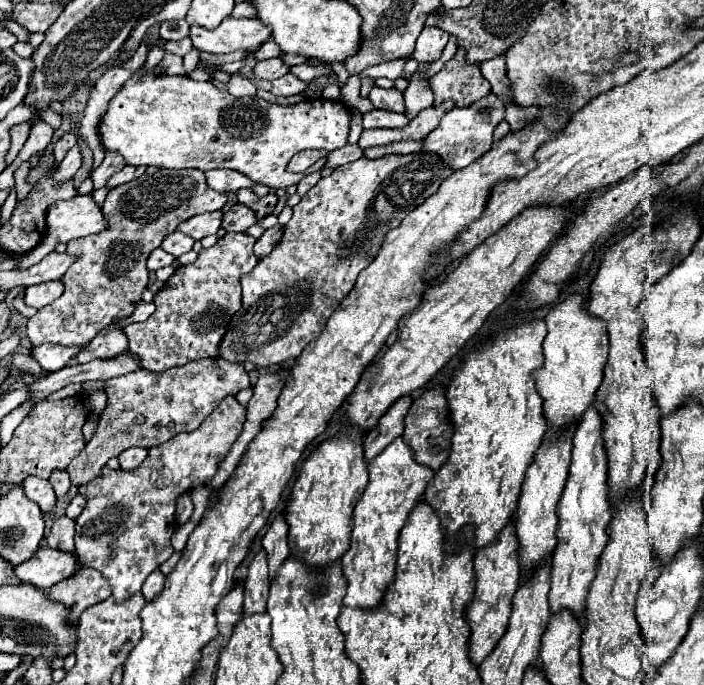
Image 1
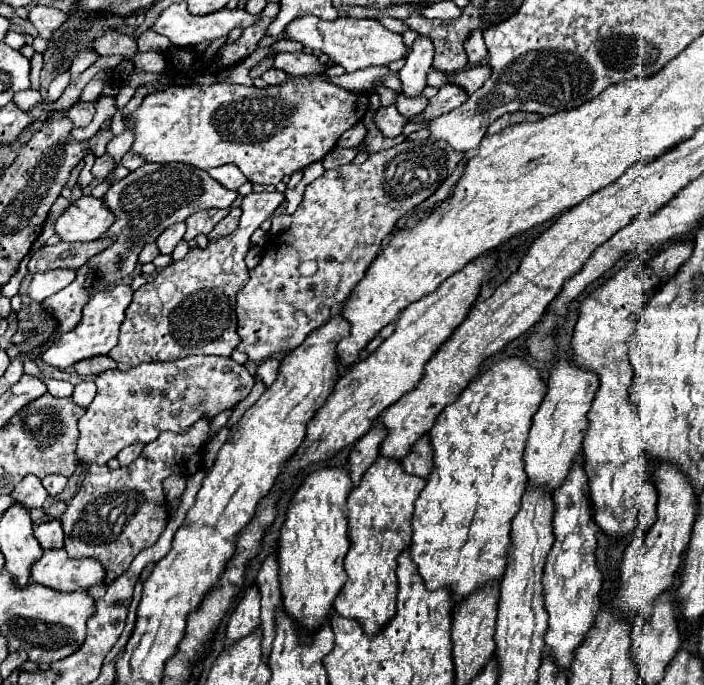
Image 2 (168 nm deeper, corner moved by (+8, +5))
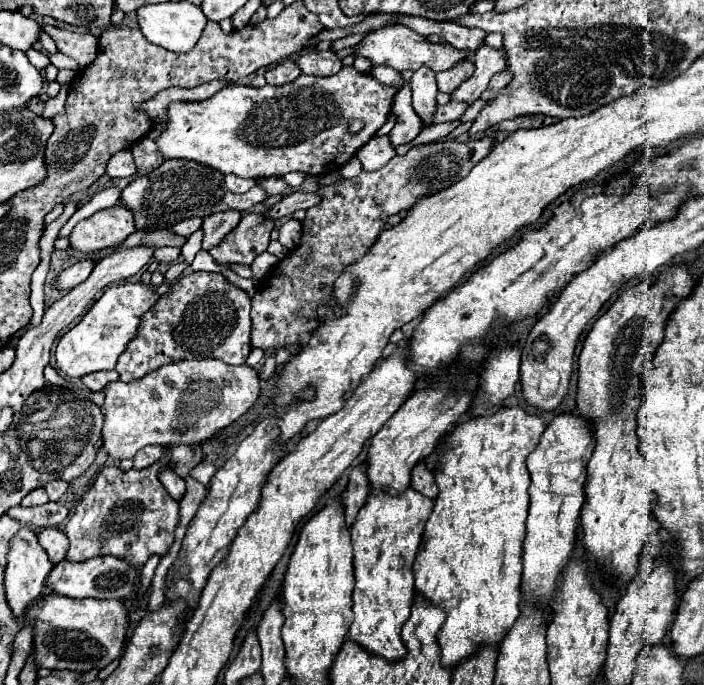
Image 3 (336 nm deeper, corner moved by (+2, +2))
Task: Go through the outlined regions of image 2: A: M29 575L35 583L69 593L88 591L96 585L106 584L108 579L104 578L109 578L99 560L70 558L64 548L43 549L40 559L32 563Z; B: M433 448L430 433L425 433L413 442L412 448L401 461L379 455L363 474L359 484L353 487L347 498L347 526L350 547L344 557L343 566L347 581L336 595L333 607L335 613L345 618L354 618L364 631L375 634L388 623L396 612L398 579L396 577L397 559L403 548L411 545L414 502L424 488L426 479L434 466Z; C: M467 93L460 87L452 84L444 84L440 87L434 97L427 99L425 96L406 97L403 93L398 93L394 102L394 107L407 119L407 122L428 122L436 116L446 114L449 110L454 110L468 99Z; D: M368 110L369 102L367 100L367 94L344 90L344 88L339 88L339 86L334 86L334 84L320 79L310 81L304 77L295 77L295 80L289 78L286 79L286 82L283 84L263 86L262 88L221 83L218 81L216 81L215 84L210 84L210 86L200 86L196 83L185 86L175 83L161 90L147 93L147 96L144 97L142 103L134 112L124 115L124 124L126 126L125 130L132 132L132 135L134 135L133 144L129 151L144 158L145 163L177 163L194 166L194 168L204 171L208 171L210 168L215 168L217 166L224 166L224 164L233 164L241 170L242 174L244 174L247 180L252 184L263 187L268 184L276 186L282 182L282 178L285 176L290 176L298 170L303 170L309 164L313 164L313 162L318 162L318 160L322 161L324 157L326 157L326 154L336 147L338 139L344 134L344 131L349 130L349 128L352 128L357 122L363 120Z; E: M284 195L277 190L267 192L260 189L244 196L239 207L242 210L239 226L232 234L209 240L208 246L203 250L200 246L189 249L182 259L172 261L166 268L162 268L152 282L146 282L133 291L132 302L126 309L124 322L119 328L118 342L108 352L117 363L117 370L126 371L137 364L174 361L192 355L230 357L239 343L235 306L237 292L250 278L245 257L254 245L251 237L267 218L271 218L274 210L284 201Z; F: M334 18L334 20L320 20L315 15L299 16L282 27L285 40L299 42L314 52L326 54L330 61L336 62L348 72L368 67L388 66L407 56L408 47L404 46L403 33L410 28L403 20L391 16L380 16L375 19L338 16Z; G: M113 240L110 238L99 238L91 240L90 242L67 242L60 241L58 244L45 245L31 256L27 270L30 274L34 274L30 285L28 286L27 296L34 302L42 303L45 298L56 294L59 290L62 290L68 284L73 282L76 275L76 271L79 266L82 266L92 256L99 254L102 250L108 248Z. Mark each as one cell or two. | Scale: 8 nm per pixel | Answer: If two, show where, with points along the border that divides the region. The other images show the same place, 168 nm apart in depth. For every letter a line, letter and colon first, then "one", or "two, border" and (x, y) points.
A: one
B: two, border (401, 461), (401, 465), (408, 473), (414, 473), (425, 479)
C: two, border (428, 99), (423, 110), (406, 118)
D: one
E: one
F: two, border (374, 19), (376, 18), (391, 31), (402, 34)
G: two, border (76, 269), (57, 268), (34, 274)

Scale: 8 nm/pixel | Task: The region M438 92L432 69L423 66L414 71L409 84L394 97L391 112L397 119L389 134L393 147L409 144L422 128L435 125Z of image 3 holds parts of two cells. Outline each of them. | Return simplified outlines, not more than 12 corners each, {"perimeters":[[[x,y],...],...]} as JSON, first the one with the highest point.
{"perimeters":[[[432,69],[414,71],[408,86],[423,128],[435,125],[439,89]],[[401,87],[391,112],[389,134],[395,148],[409,144],[423,124],[412,108],[412,91]]]}

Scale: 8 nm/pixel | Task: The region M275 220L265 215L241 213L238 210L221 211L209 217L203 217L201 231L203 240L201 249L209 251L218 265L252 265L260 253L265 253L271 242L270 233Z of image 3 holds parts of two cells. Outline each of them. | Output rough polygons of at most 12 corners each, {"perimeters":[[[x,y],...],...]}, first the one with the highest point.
{"perimeters":[[[241,211],[203,217],[201,249],[210,249],[234,229]],[[245,212],[210,255],[221,266],[252,265],[266,252],[273,218]]]}

